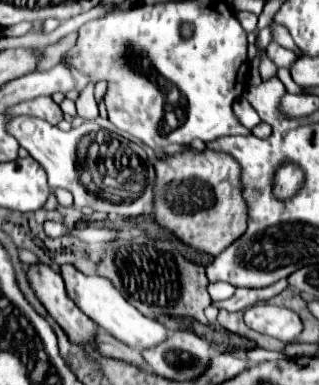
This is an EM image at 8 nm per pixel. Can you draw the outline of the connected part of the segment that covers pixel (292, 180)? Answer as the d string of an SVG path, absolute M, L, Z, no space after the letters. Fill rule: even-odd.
M283 166L275 178L275 196L291 198L295 190L301 186L301 182L303 182L303 172L297 166Z

